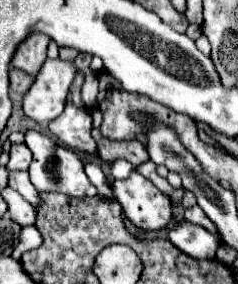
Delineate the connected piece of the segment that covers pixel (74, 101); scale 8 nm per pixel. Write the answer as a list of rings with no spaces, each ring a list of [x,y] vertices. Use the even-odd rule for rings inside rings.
[[[79,71],[75,75],[75,81],[71,85],[67,107],[65,111],[49,123],[49,131],[65,145],[77,151],[85,151],[89,155],[97,153],[97,143],[91,137],[91,115],[83,109],[81,101],[81,85],[83,85],[83,73]]]

